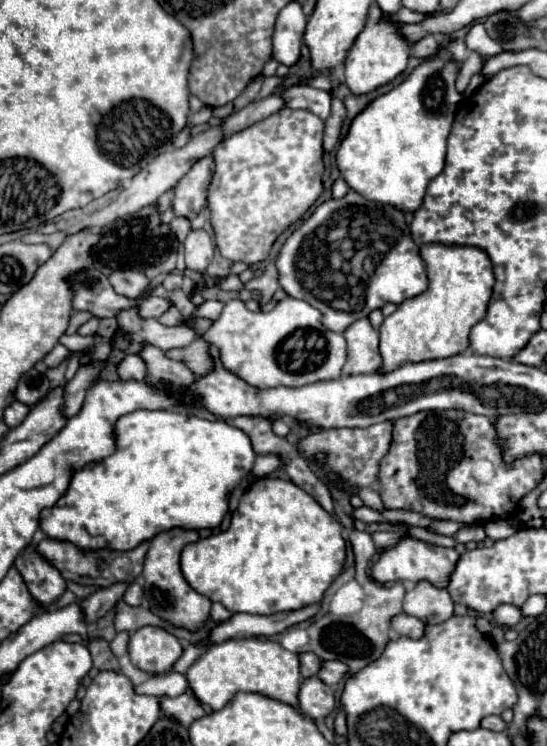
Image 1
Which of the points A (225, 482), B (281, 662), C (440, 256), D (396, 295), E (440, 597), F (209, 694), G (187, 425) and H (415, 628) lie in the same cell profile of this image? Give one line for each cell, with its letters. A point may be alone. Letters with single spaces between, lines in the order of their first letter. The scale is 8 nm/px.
A G
B F
C
D
E
H

